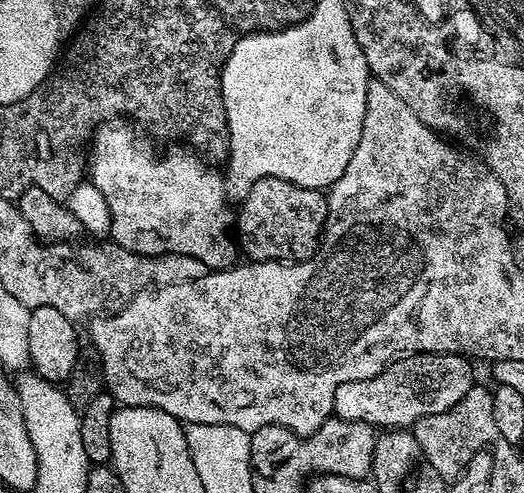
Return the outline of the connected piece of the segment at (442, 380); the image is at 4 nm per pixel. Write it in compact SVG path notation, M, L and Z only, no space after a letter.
M459 353L405 355L370 379L342 383L334 391L332 412L347 421L364 421L373 427L415 426L426 415L438 415L454 407L472 389L472 365L469 358Z

